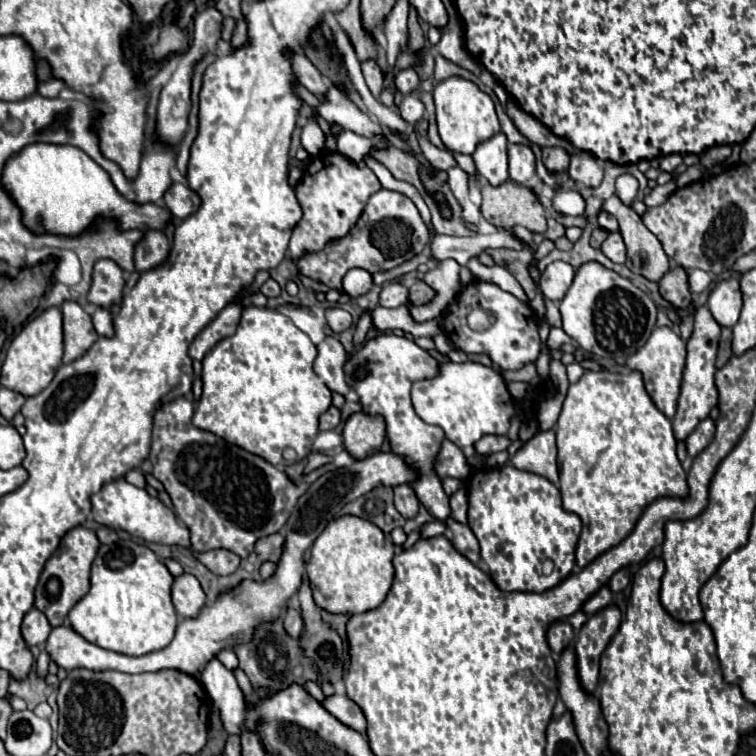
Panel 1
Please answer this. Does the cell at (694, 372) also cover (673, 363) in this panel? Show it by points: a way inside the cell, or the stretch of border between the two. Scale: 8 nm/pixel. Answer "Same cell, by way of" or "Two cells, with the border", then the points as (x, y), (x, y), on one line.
Two cells, with the border (672, 420), (672, 418), (676, 415), (677, 412), (678, 398), (680, 395), (680, 388), (682, 383), (682, 374), (686, 365), (686, 340)

